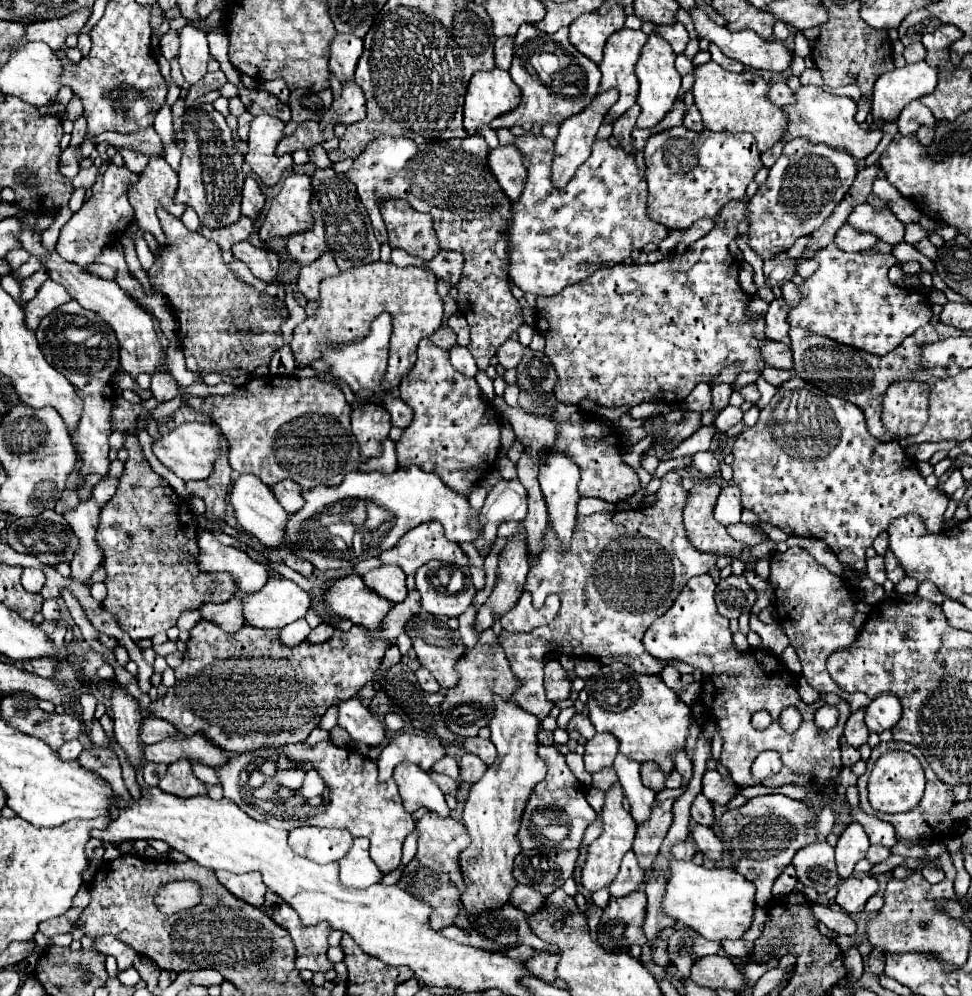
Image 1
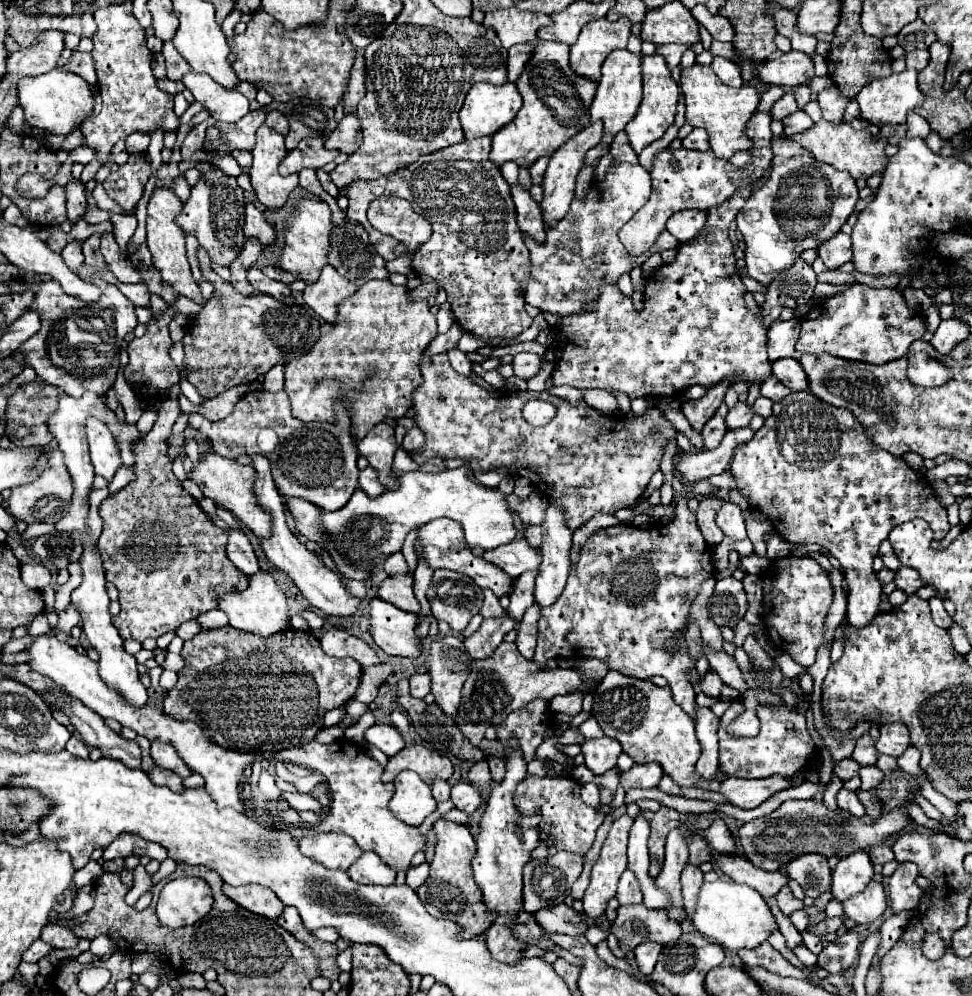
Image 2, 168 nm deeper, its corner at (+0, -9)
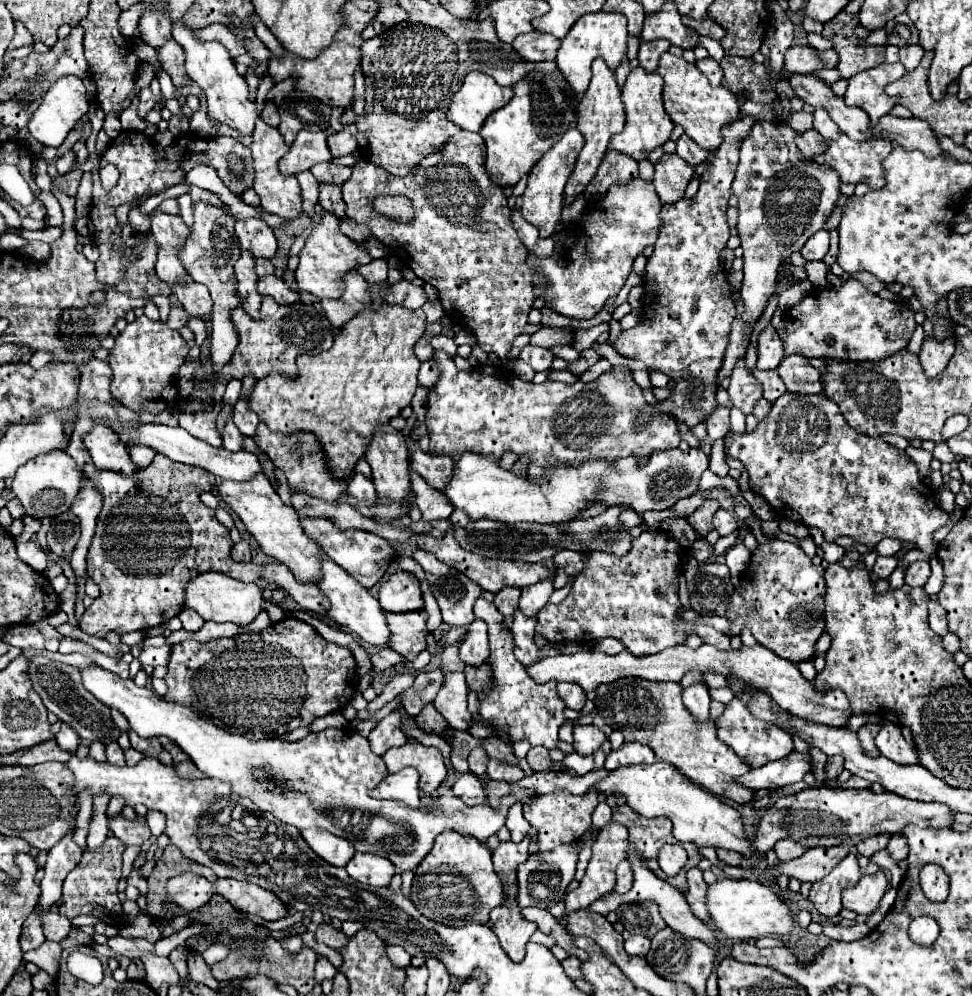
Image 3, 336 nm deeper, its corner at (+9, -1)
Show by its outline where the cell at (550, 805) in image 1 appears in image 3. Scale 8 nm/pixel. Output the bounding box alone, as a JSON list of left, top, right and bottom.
[523,790,599,852]

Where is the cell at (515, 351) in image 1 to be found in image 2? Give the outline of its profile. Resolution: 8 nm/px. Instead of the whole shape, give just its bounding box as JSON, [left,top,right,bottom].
[512,352,544,380]

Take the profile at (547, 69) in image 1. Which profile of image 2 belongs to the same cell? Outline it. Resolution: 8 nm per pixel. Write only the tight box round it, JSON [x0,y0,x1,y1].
[490,42,596,168]

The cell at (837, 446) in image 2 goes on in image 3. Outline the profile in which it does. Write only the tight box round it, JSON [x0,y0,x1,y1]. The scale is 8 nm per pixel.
[727,392,949,556]

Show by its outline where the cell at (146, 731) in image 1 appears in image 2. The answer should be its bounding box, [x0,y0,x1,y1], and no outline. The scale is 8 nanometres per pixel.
[152,742,192,776]

